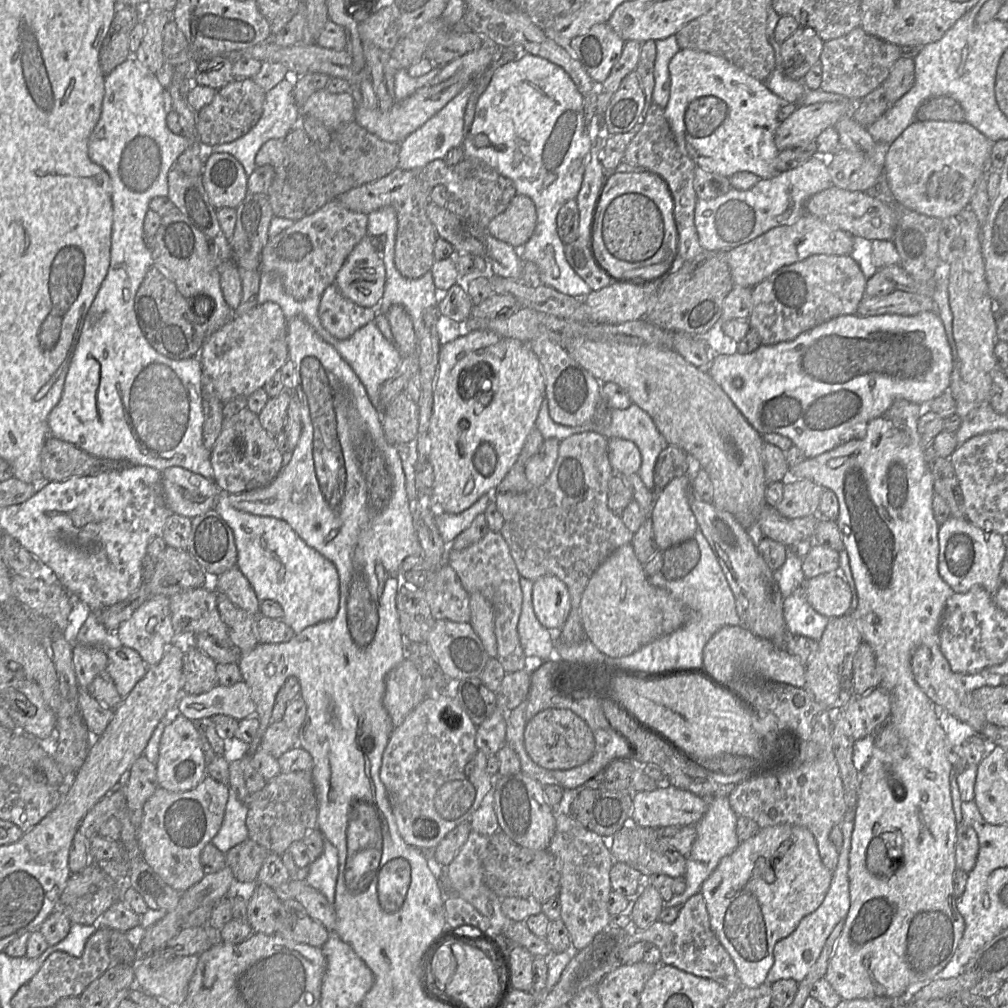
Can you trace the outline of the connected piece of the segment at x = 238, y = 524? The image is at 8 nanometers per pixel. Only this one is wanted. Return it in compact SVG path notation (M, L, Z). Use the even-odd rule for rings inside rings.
M220 491L214 510L233 532L237 550L236 566L252 586L259 602L264 600L277 602L284 612L282 620L295 634L319 622L333 619L337 615L340 602L339 575L335 565L309 547L287 522L273 517L249 514L232 507L228 501L229 494L232 493Z

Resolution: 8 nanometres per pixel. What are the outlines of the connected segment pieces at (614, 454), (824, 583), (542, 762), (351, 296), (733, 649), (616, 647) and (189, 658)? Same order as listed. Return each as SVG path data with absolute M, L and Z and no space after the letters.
M608 440L608 459L615 475L637 474L641 465L638 447L630 440Z
M840 572L808 579L801 591L812 608L829 619L842 617L850 611L851 589Z
M546 709L526 723L524 746L538 766L547 770L569 770L586 763L595 750L595 739L587 723L567 709Z
M368 233L354 247L335 278L340 293L355 304L375 308L385 287L385 265Z
M724 626L707 642L703 666L714 678L730 684L734 679L758 679L805 688L806 665L786 649L754 635L743 626Z
M631 544L612 552L592 574L582 594L580 614L585 637L609 658L628 656L653 640L676 631L686 621L684 607L668 592L649 583L644 565L637 559Z
M186 643L182 665L182 694L201 694L215 687L217 663L203 651Z

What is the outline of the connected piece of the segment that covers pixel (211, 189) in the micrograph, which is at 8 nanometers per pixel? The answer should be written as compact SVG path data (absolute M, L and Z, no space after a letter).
M229 153L206 157L202 183L216 210L237 208L248 194L248 177L242 164Z

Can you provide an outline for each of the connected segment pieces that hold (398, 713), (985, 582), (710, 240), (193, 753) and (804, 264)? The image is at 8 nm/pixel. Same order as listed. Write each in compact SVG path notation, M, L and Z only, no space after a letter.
M406 657L389 671L385 683L383 705L396 728L427 697L424 677L414 663Z
M949 517L938 531L938 570L942 579L954 593L966 593L974 587L981 587L994 596L1001 584L1000 571L1006 558L1004 536L986 532L966 518Z
M834 127L826 128L815 141L819 156L811 157L794 169L779 172L769 179L760 179L748 190L731 188L726 194L714 199L697 198L694 224L703 251L727 251L772 228L791 225L802 217L806 201L832 185L826 156L832 155L839 148L839 135Z
M179 713L173 714L161 737L159 756L155 766L159 787L175 793L195 789L207 775L198 723Z
M811 255L783 266L751 288L750 329L757 331L763 345L774 345L832 318L854 315L865 297L867 280L850 255Z

